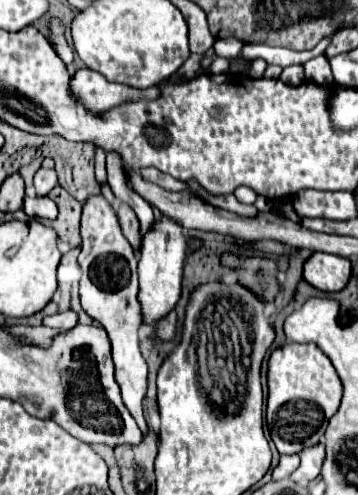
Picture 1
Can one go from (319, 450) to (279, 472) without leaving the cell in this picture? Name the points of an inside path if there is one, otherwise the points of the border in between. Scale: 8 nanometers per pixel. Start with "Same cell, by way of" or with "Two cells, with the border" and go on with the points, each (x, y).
Two cells, with the border (290, 478), (290, 476), (299, 468), (299, 454)

